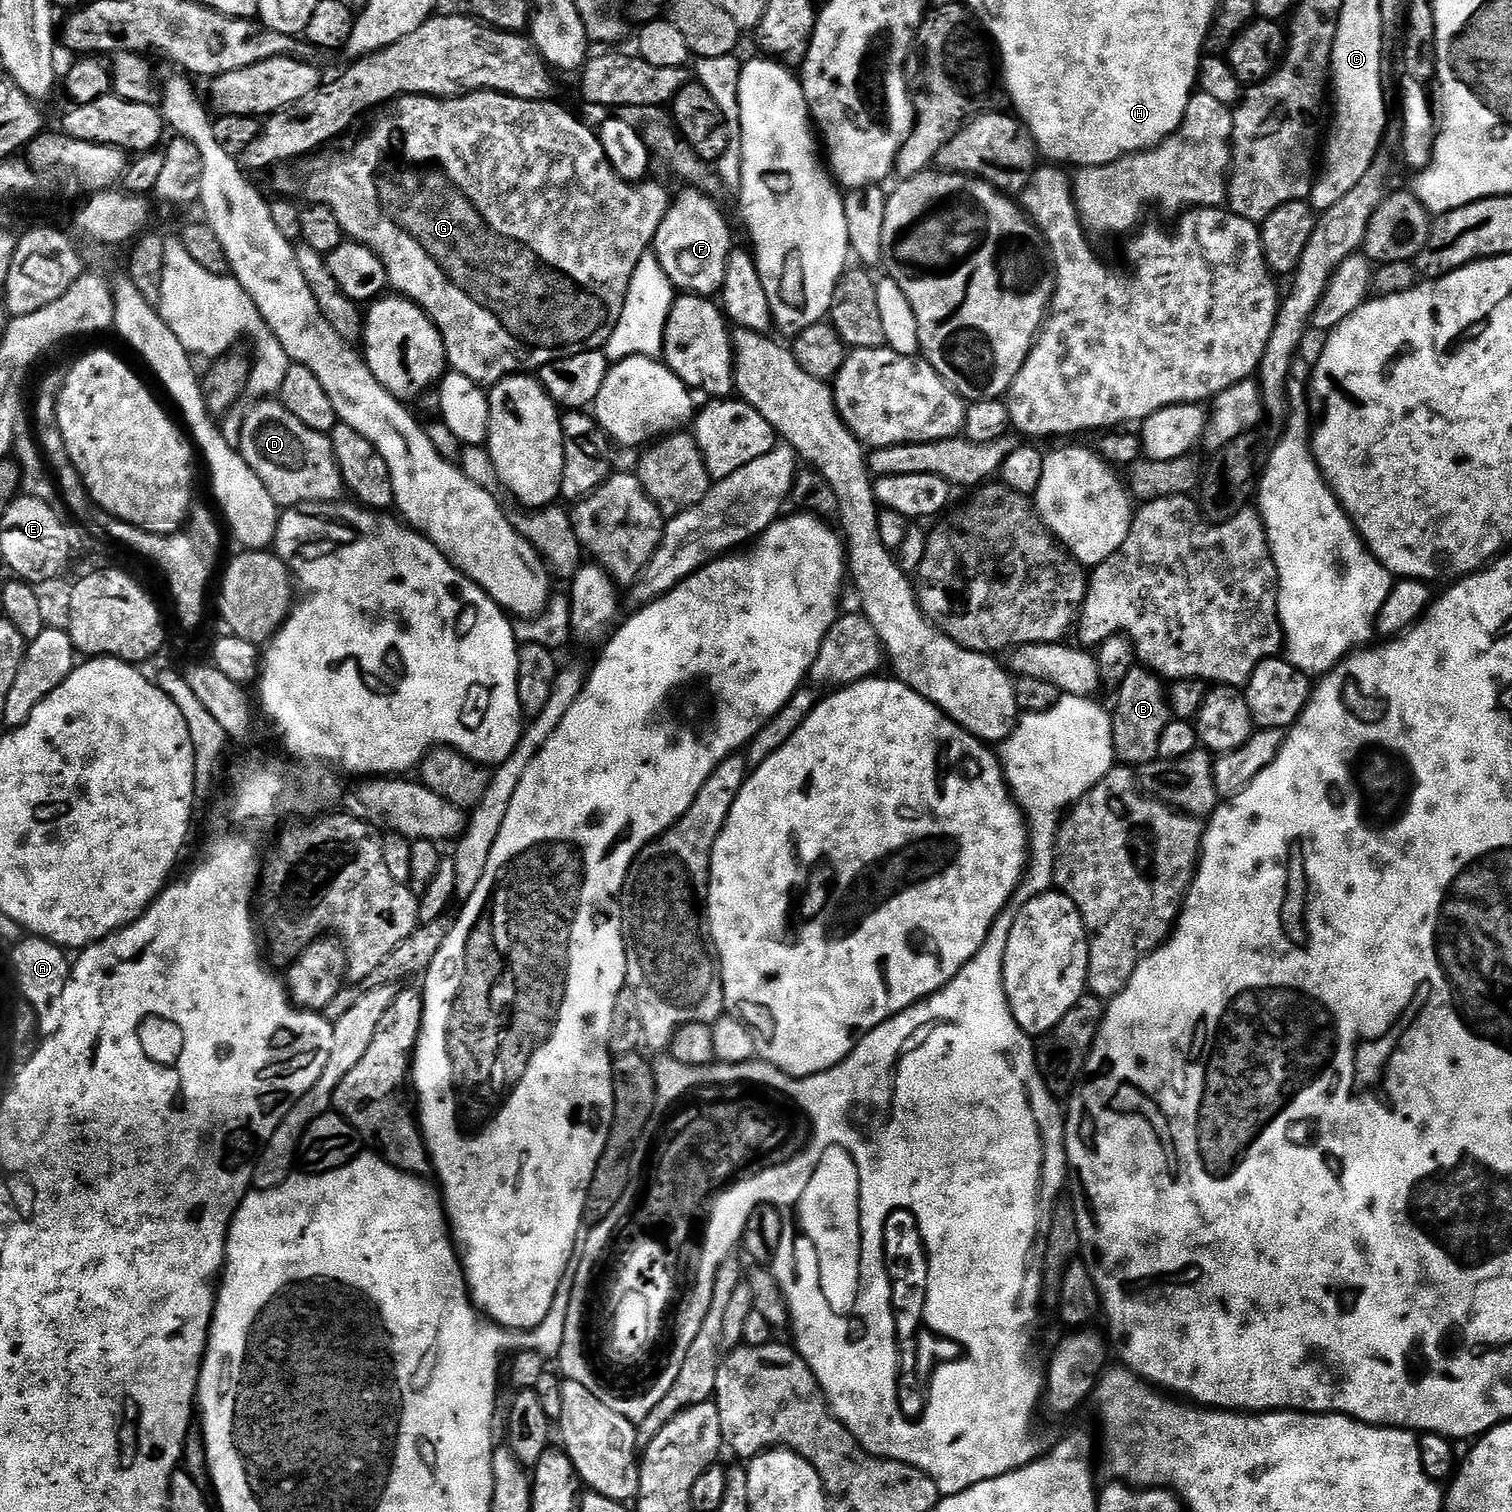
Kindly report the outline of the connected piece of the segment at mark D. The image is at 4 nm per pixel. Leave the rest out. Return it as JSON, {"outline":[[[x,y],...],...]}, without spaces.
{"outline":[[[260,398],[240,421],[238,451],[241,458],[262,478],[262,486],[270,490],[270,498],[281,509],[287,510],[297,504],[330,504],[345,495],[344,479],[334,458],[331,435],[302,426],[290,410],[276,398]]]}

